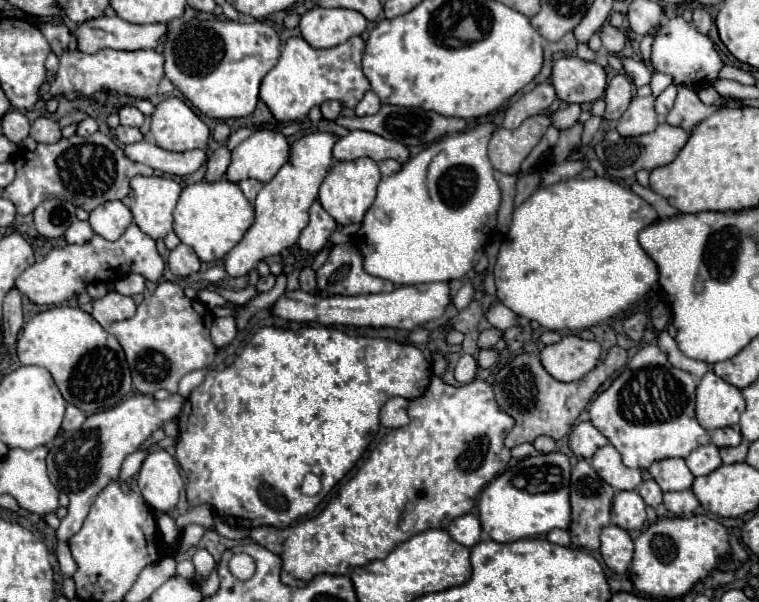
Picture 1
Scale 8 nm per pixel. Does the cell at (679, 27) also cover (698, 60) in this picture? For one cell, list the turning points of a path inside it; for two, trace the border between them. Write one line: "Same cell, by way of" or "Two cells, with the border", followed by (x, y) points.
Same cell, by way of (687, 44)

